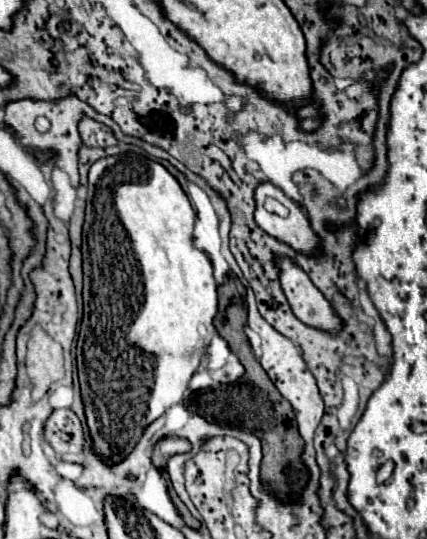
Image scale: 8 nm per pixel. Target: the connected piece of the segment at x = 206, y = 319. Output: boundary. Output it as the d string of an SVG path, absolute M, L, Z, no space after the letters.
M120 153L112 157L102 157L92 163L88 173L88 199L86 199L86 219L82 229L82 259L84 259L84 315L78 331L78 343L76 343L76 367L78 367L78 379L80 379L80 395L84 403L86 413L86 425L92 439L92 451L106 463L116 465L124 461L140 437L144 435L146 427L156 421L168 407L182 401L184 391L188 389L192 373L200 365L200 351L208 347L212 335L216 333L212 319L218 313L218 295L216 295L216 281L212 275L210 259L198 251L192 245L192 231L194 231L194 209L182 191L180 183L166 167L162 167L158 161L144 159L136 153Z

